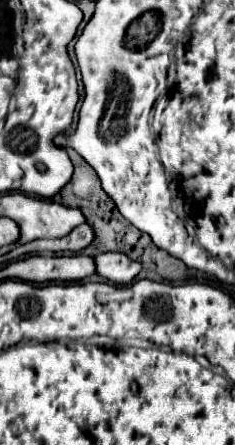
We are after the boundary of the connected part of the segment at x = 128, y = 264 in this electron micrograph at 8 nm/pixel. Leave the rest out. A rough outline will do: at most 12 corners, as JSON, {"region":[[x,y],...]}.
{"region":[[123,253],[97,255],[97,273],[131,283],[141,265]]}

